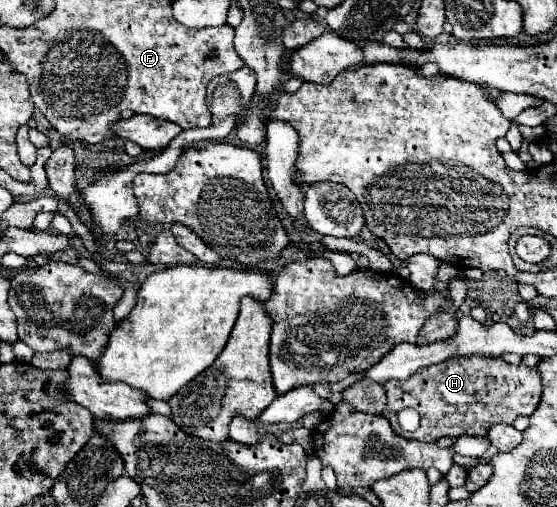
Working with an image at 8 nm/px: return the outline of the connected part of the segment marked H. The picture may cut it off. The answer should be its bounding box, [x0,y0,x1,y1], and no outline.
[383,356,541,442]

